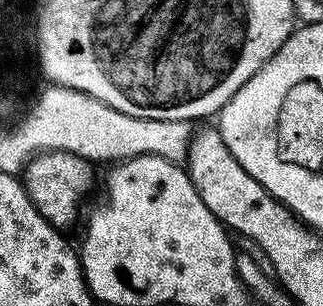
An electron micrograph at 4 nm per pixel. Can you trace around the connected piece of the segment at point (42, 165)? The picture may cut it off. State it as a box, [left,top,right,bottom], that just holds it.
[21,150,96,231]

